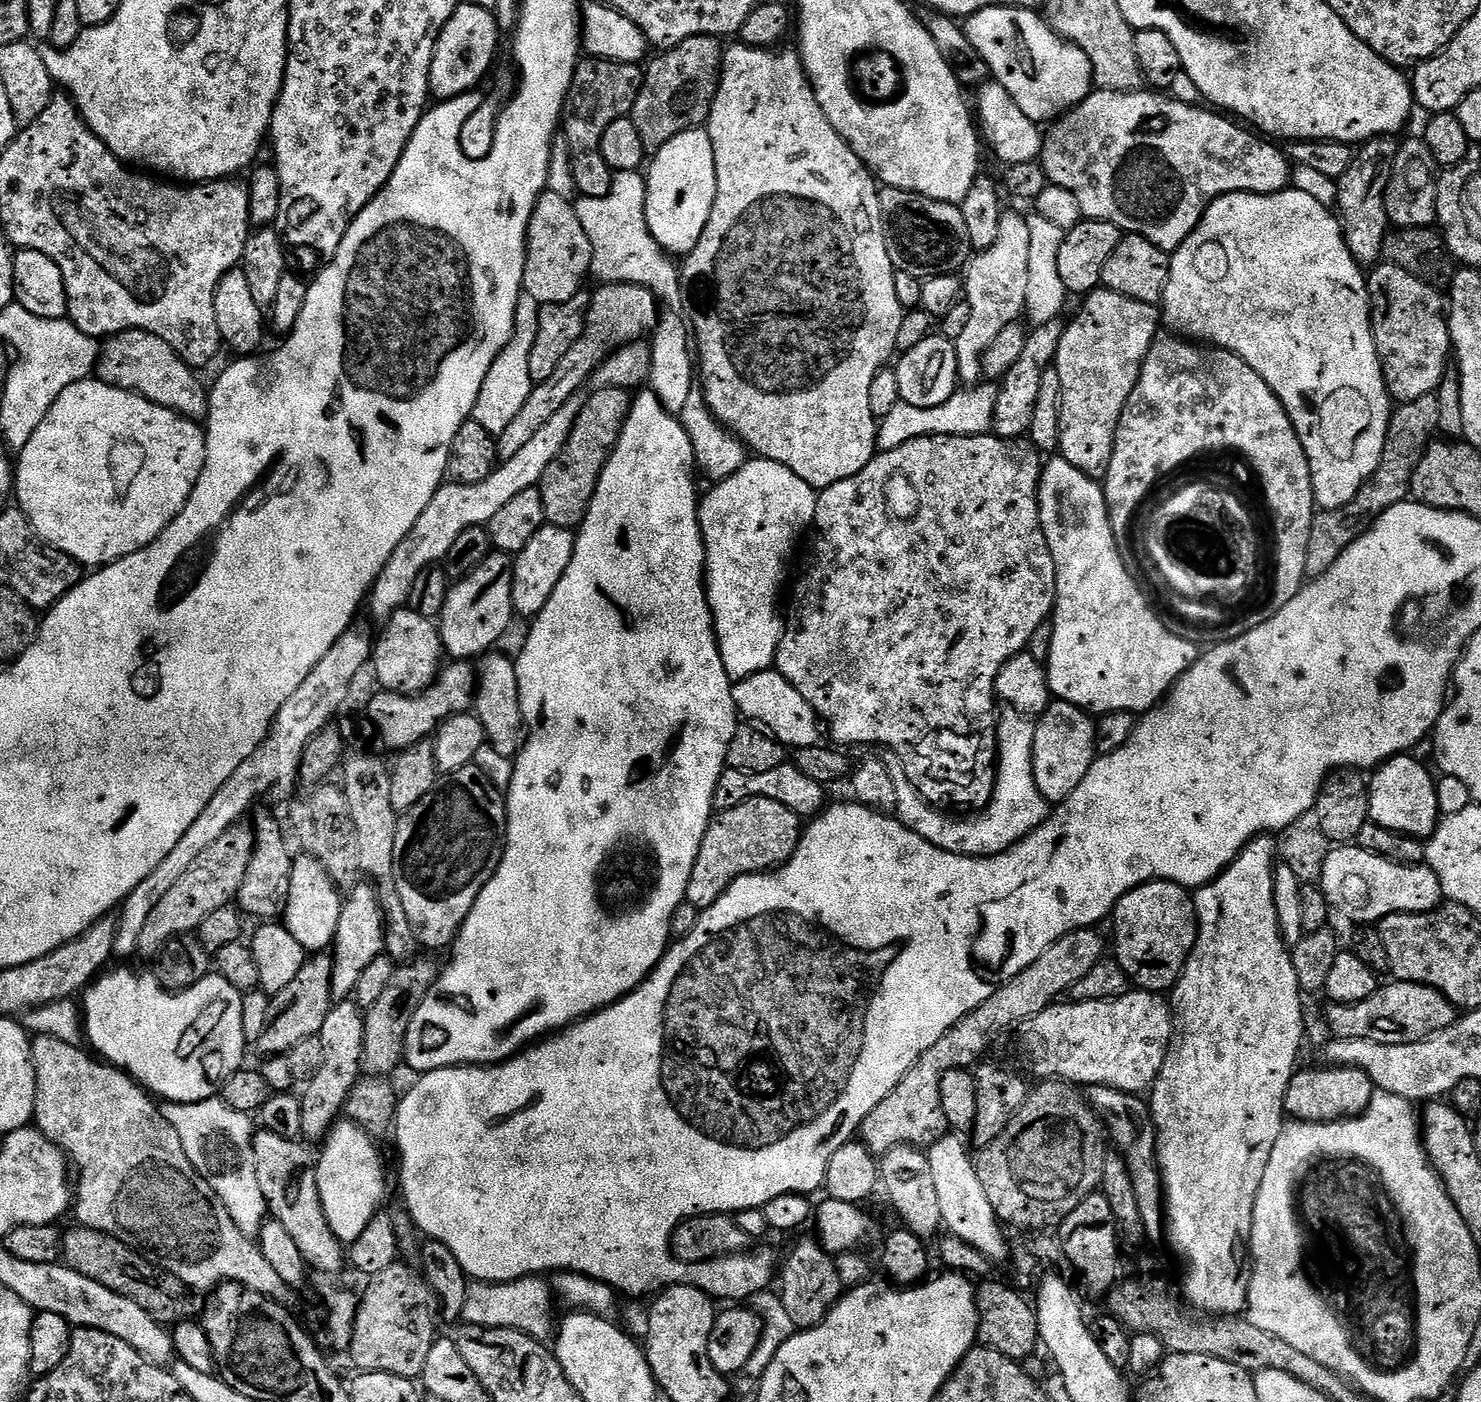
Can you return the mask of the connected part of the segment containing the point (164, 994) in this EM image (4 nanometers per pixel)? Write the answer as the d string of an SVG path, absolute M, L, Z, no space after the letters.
M120 966L120 969L113 970L111 969L98 976L85 989L82 996L84 1036L94 1048L92 1050L113 1067L123 1068L142 1088L163 1101L178 1104L196 1104L199 1101L213 1099L223 1089L224 1082L243 1067L244 1048L246 1049L246 1041L242 1034L243 993L240 993L236 987L231 986L230 982L227 982L217 972L209 973L206 978L200 979L198 983L195 983L192 987L188 987L185 991L170 993L158 983L153 973L148 972L148 974L138 976L134 971L128 969L128 966Z

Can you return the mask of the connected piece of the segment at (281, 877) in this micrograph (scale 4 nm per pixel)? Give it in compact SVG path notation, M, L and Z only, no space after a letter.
M260 812L256 816L254 823L254 835L256 844L252 847L252 857L250 866L246 870L246 878L240 887L238 897L238 908L245 917L257 916L257 921L272 922L283 913L284 904L288 901L288 891L290 890L290 874L292 873L293 853L288 853L288 844L284 841L284 832L280 829L280 824L268 812Z

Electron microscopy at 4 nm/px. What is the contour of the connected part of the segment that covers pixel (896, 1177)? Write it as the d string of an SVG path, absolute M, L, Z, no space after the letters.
M896 1144L879 1157L882 1192L888 1195L894 1211L900 1215L899 1223L925 1242L931 1236L939 1237L944 1228L942 1209L938 1199L938 1186L934 1186L934 1174L930 1170L927 1151L915 1144Z

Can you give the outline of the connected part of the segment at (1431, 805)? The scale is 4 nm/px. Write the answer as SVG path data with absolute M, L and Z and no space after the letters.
M1405 754L1390 758L1385 764L1371 773L1368 780L1368 819L1373 824L1384 827L1388 831L1404 832L1408 836L1427 838L1436 830L1442 817L1438 806L1438 794L1436 793L1436 780L1428 773L1424 764L1415 760L1415 755Z

